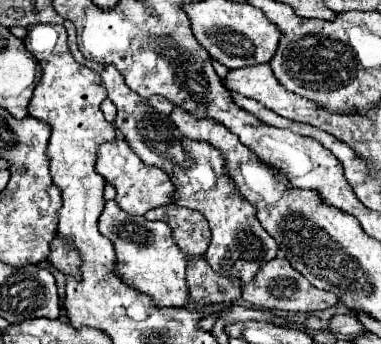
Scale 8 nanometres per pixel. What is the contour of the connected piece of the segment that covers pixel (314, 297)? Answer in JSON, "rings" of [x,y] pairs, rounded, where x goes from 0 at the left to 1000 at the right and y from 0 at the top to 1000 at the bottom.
{"rings":[[[740,744],[693,767],[656,826],[635,826],[635,866],[661,890],[688,890],[703,901],[751,901],[751,907],[856,901],[887,878],[887,866],[871,849],[835,843],[787,791],[772,791],[761,762]]]}

